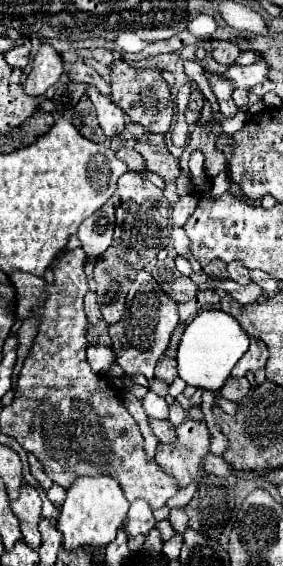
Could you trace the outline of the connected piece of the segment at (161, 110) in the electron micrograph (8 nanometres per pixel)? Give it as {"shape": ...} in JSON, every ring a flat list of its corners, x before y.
{"shape":[[116,60,112,66,110,78,112,78,110,80,112,100,116,102,116,106,124,110,124,114,132,122,144,126,148,132,154,132,154,134,164,134,170,130,172,116,174,116,174,102,170,98,168,84,164,82,160,70,136,70,128,62]]}

